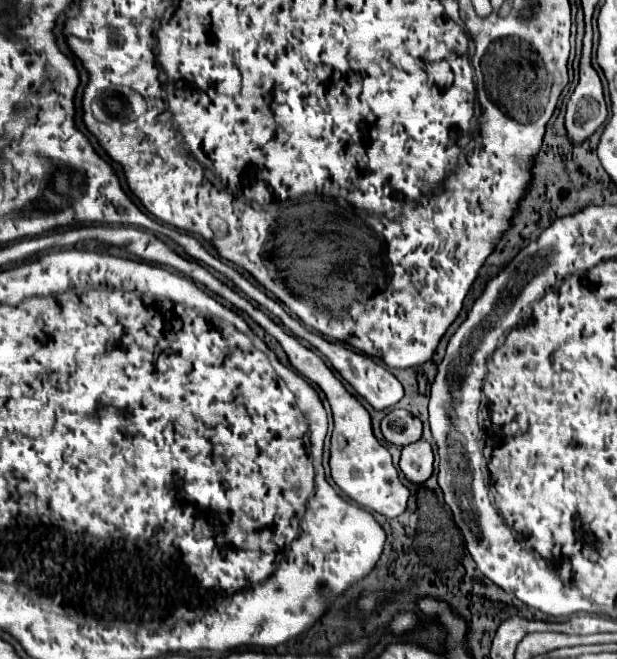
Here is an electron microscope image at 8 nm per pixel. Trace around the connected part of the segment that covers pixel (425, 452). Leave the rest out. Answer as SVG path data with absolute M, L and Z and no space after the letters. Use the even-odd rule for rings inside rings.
M418 440L416 444L408 444L402 448L400 470L412 484L422 484L432 476L434 450L426 440Z

